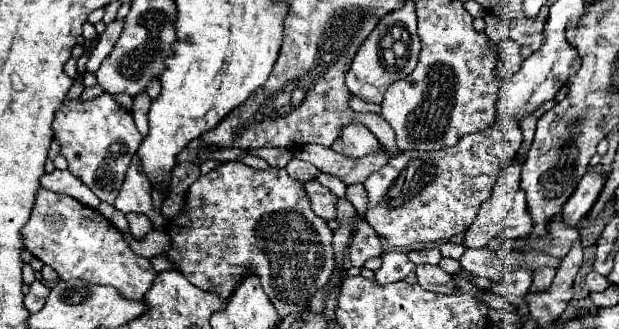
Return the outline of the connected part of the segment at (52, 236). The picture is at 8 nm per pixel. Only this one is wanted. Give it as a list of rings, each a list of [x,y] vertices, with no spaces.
[[[41,189],[37,193],[37,201],[35,201],[31,219],[23,227],[23,239],[25,239],[25,249],[31,251],[35,257],[39,257],[45,265],[51,265],[61,279],[83,279],[83,281],[89,281],[95,285],[111,285],[119,291],[121,297],[125,297],[129,301],[141,301],[157,275],[155,271],[151,271],[153,267],[151,267],[149,259],[133,253],[129,249],[129,245],[123,241],[121,233],[99,211],[85,207],[83,203],[79,203],[77,199],[73,199],[69,195],[53,193],[47,189]]]

